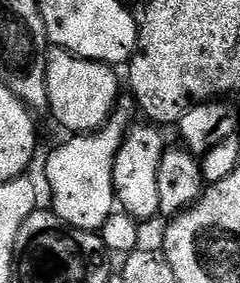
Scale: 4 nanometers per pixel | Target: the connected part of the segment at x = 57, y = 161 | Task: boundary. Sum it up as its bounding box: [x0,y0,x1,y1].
[44,103,134,233]

